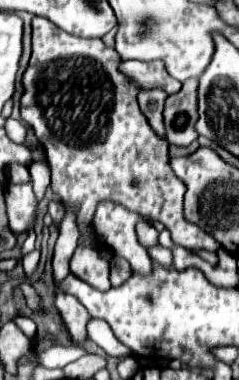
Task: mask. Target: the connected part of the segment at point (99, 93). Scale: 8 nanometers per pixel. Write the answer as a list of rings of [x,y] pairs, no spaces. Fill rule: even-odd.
[[[43,16],[33,18],[33,54],[29,68],[23,74],[25,94],[21,98],[21,118],[35,130],[39,144],[45,148],[51,168],[51,190],[55,198],[73,210],[81,232],[93,228],[93,216],[101,202],[115,202],[131,212],[163,224],[171,232],[171,238],[177,246],[193,252],[217,252],[221,246],[215,242],[215,238],[183,218],[185,186],[169,166],[169,144],[167,140],[157,138],[157,134],[151,130],[137,104],[139,88],[119,74],[117,64],[119,54],[113,48],[107,48],[99,38],[71,36]]]

